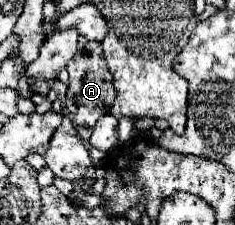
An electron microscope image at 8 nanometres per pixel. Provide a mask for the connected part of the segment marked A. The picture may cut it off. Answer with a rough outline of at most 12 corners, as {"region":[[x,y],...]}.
{"region":[[78,39],[66,109],[82,139],[116,99],[98,41]]}

